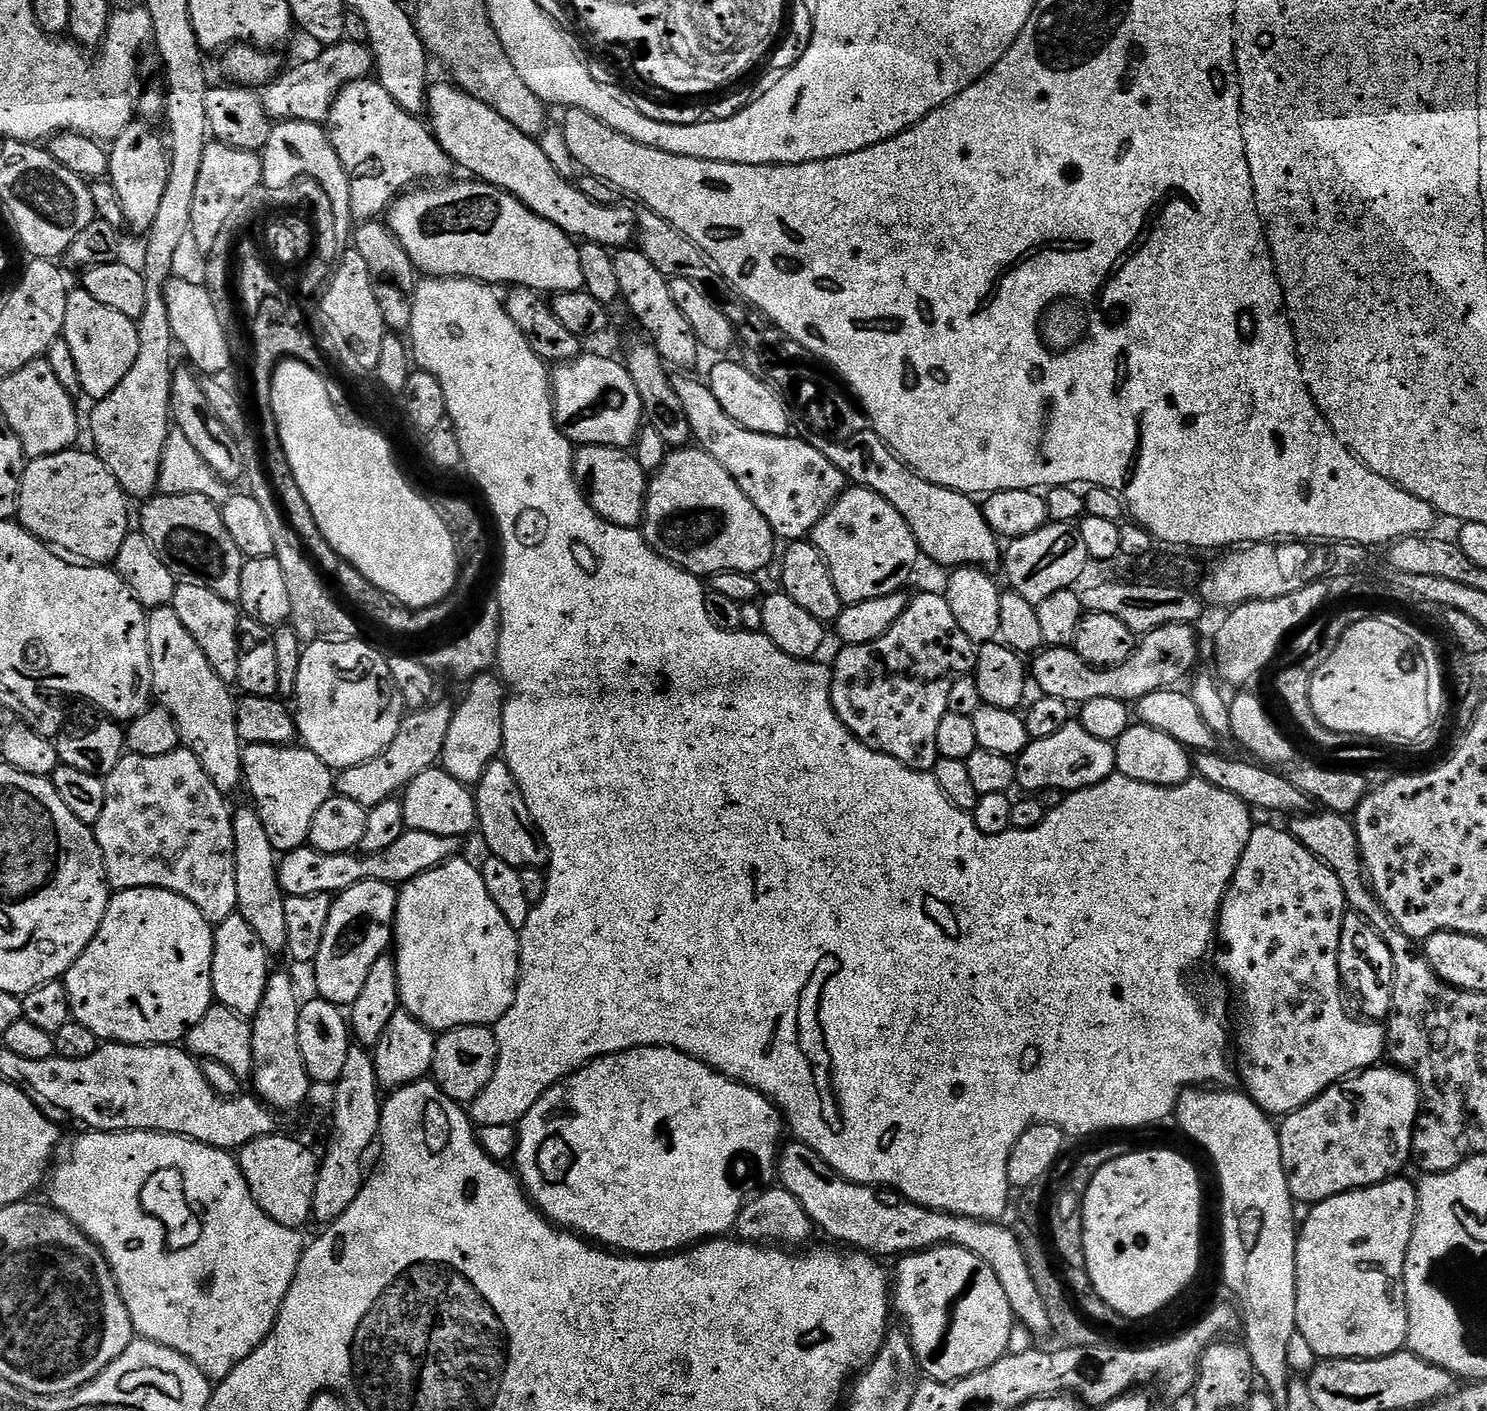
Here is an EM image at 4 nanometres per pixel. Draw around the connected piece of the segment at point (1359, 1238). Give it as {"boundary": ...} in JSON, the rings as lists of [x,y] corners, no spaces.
{"boundary":[[[1393,1178],[1369,1188],[1359,1188],[1353,1192],[1343,1192],[1334,1198],[1326,1198],[1321,1204],[1307,1209],[1308,1217],[1303,1217],[1296,1237],[1296,1330],[1306,1338],[1317,1357],[1330,1360],[1369,1360],[1382,1358],[1401,1351],[1408,1342],[1408,1303],[1404,1289],[1404,1267],[1410,1238],[1416,1225],[1417,1185],[1405,1178]]]}

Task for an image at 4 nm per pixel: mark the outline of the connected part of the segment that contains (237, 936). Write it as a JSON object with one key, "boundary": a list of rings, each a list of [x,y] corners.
{"boundary":[[[238,914],[226,918],[214,928],[214,958],[212,959],[212,995],[221,1008],[228,1008],[245,1018],[255,1016],[266,994],[270,953],[254,934],[254,930]]]}

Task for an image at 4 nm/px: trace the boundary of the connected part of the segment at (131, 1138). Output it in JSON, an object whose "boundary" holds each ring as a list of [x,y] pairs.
{"boundary":[[[88,1130],[83,1134],[85,1136],[80,1136],[73,1142],[72,1149],[68,1152],[68,1157],[66,1157],[61,1164],[59,1161],[59,1163],[51,1169],[50,1175],[46,1180],[46,1189],[48,1188],[48,1197],[46,1197],[47,1203],[55,1208],[57,1212],[62,1212],[66,1218],[70,1218],[70,1222],[74,1222],[74,1226],[76,1226],[78,1230],[82,1230],[85,1236],[89,1236],[93,1242],[100,1247],[100,1253],[104,1255],[106,1262],[110,1266],[110,1270],[114,1274],[116,1285],[122,1294],[122,1302],[126,1302],[126,1310],[132,1319],[132,1330],[137,1337],[145,1340],[153,1340],[162,1346],[166,1346],[170,1350],[174,1350],[178,1354],[182,1354],[186,1358],[190,1358],[190,1362],[194,1362],[194,1366],[198,1366],[198,1370],[202,1370],[202,1374],[206,1374],[209,1380],[213,1382],[225,1380],[230,1374],[230,1370],[234,1370],[234,1366],[238,1366],[238,1362],[242,1362],[247,1356],[254,1354],[254,1350],[258,1350],[258,1346],[263,1344],[264,1339],[272,1333],[272,1328],[276,1324],[282,1302],[294,1282],[294,1274],[300,1265],[300,1256],[305,1250],[306,1240],[300,1237],[301,1233],[297,1231],[297,1229],[287,1228],[278,1222],[274,1222],[260,1209],[258,1202],[254,1202],[254,1198],[250,1194],[250,1186],[246,1186],[246,1178],[242,1174],[237,1157],[233,1155],[231,1151],[222,1148],[211,1148],[197,1140],[188,1140],[185,1136],[171,1136],[165,1132],[98,1132]]]}

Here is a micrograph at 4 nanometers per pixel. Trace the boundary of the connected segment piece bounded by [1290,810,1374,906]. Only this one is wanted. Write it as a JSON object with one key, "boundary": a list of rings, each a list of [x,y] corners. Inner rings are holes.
{"boundary":[[[1320,810],[1315,814],[1296,814],[1291,820],[1292,837],[1302,846],[1306,846],[1306,850],[1310,850],[1310,854],[1319,858],[1327,868],[1334,870],[1334,878],[1338,878],[1342,886],[1345,901],[1352,906],[1373,903],[1372,890],[1366,879],[1364,865],[1360,862],[1355,823],[1347,816],[1340,816],[1337,812],[1327,810]]]}

